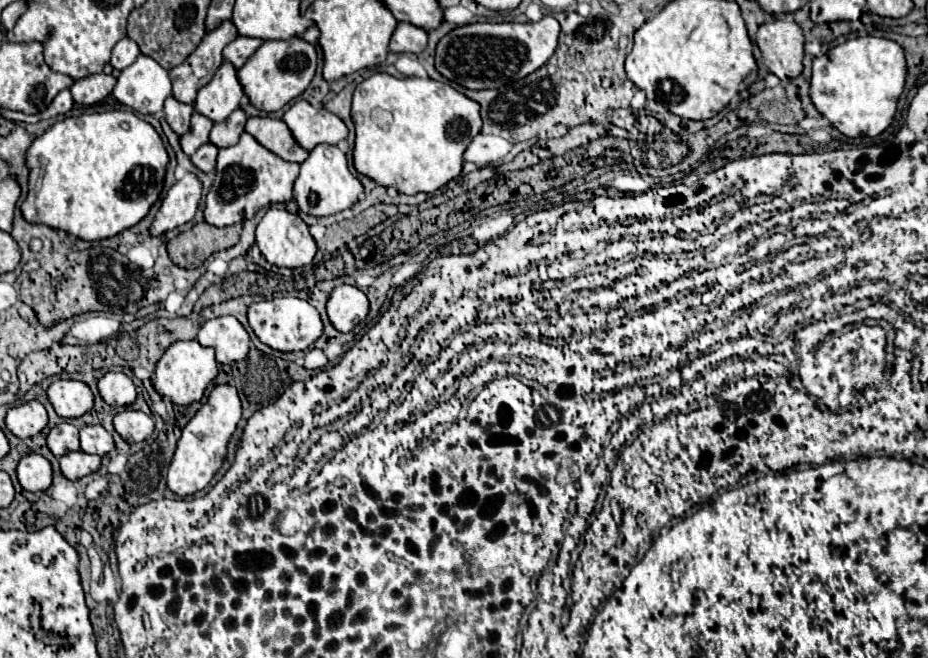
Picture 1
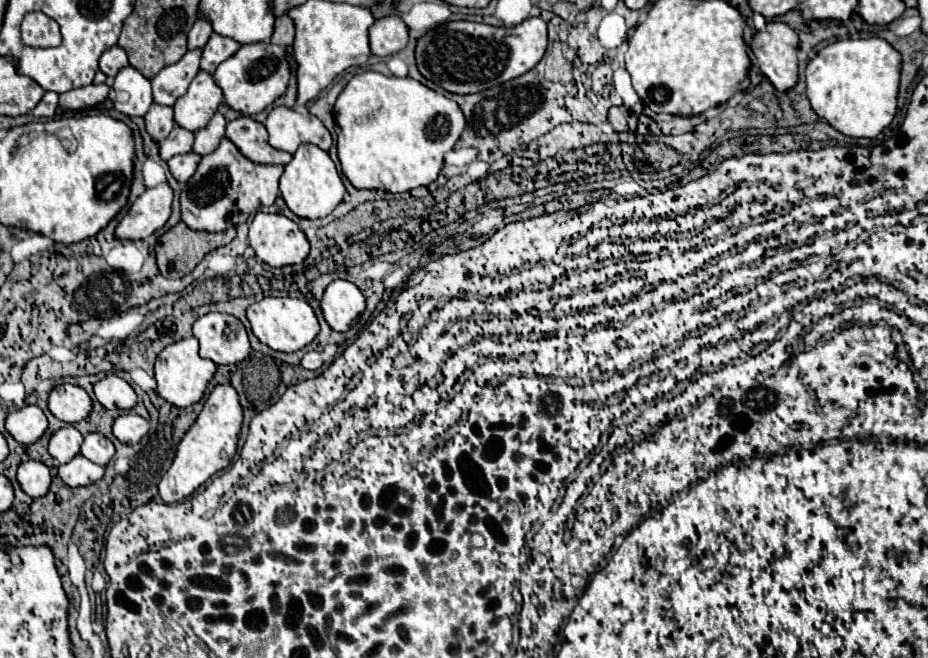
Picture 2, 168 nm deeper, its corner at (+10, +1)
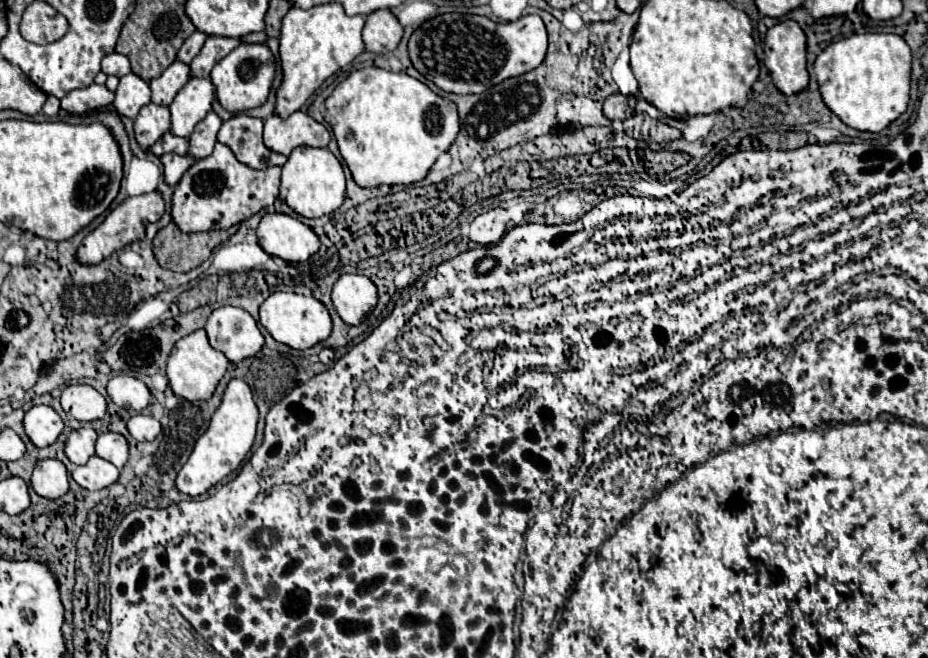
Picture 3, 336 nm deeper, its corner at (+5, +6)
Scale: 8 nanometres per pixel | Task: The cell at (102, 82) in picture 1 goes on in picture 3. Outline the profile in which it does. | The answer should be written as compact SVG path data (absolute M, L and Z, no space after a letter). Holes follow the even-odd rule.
M90 84L88 88L68 92L60 102L62 102L62 110L70 114L84 114L88 110L104 108L112 104L112 100L114 100L114 94L106 86Z

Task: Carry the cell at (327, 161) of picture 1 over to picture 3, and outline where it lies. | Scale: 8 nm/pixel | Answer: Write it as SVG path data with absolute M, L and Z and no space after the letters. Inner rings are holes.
M300 146L292 150L292 154L288 156L288 162L282 166L280 190L282 190L284 202L300 216L320 218L324 214L330 214L342 206L344 194L346 194L342 164L328 148Z

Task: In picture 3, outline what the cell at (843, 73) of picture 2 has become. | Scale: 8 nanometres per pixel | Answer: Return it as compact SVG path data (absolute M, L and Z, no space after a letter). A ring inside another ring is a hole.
M854 34L828 44L814 62L826 106L850 128L880 132L908 108L912 56L898 34Z

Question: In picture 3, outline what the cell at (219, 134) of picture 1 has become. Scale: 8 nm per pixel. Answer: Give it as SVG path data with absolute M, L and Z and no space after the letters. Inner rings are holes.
M208 112L206 118L202 118L194 132L188 136L188 154L192 158L206 158L212 154L214 150L214 144L216 144L216 134L218 134L218 128L220 128L222 120L216 116L216 112Z

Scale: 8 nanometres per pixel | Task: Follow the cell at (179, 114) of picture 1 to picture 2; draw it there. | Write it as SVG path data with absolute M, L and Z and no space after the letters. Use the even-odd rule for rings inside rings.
M153 103L151 109L147 111L145 115L145 125L147 125L147 131L149 135L161 143L173 129L175 121L173 121L173 109L167 107L167 105L159 105L159 103Z

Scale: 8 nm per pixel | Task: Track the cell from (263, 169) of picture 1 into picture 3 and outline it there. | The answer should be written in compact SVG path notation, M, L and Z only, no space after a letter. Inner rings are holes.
M216 144L208 158L196 160L180 178L172 194L172 222L180 232L228 230L234 224L248 220L262 208L268 208L278 198L280 168L254 170L238 164L234 154L224 144Z

